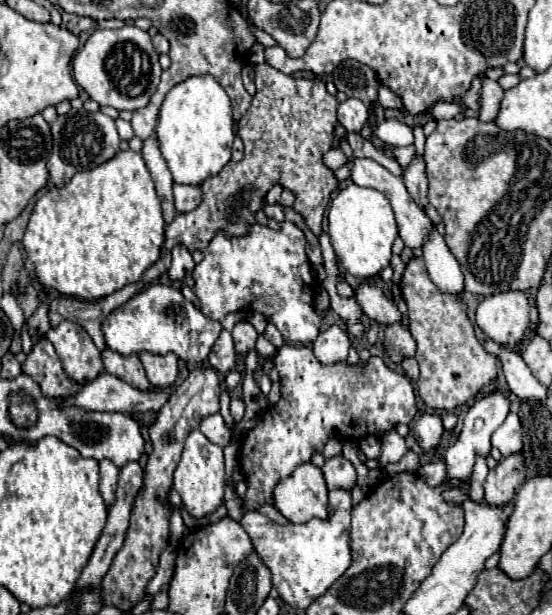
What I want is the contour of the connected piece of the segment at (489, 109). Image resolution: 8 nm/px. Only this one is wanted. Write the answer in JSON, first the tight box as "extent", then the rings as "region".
{"extent":[478,78,504,122],"region":[[[484,78],[482,80],[482,92],[480,92],[480,112],[478,120],[480,122],[492,122],[498,108],[500,108],[500,96],[504,96],[504,90],[498,82]]]}

